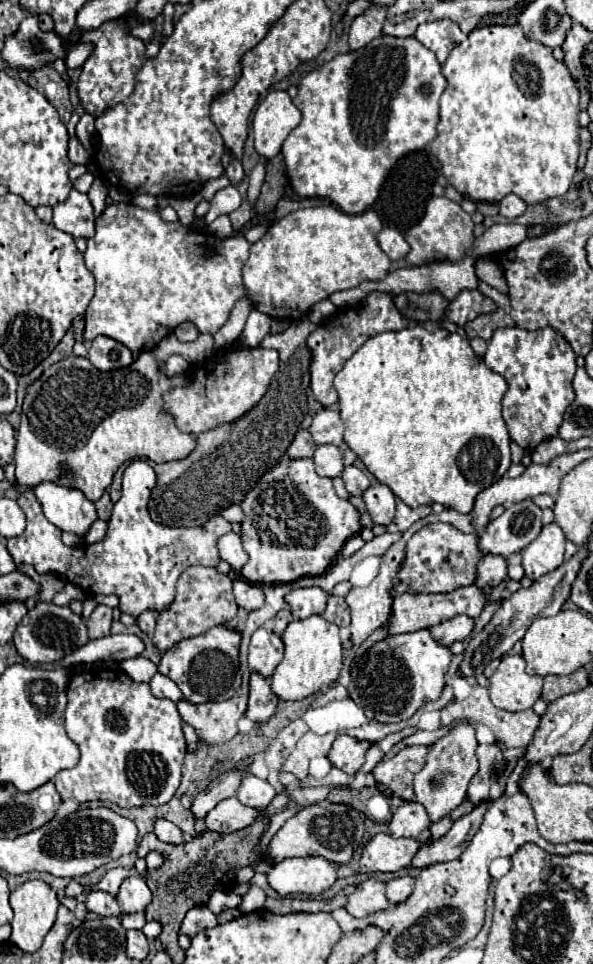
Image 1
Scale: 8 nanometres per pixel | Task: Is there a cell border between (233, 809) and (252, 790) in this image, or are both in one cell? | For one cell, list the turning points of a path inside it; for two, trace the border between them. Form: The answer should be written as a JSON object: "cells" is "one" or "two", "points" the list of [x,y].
{"cells":"two","points":[[236,795],[238,796],[240,803],[243,803],[248,807],[255,807],[256,809],[267,807],[276,798],[277,795]]}

